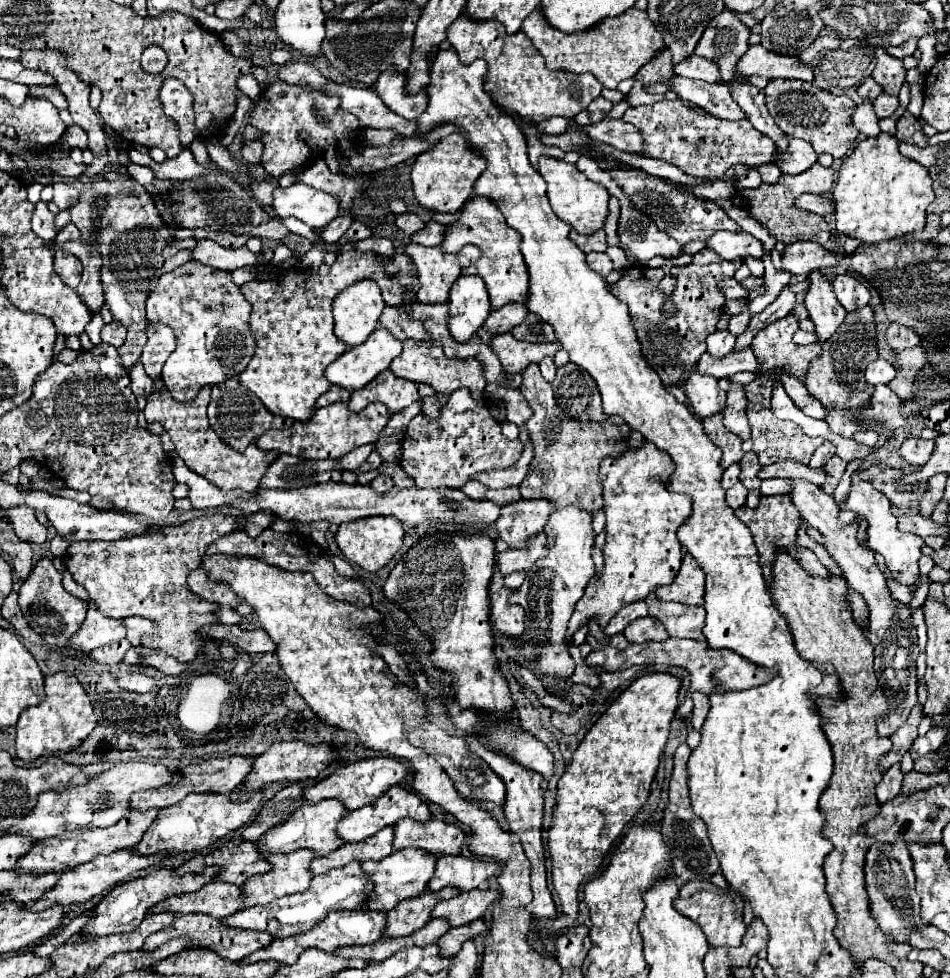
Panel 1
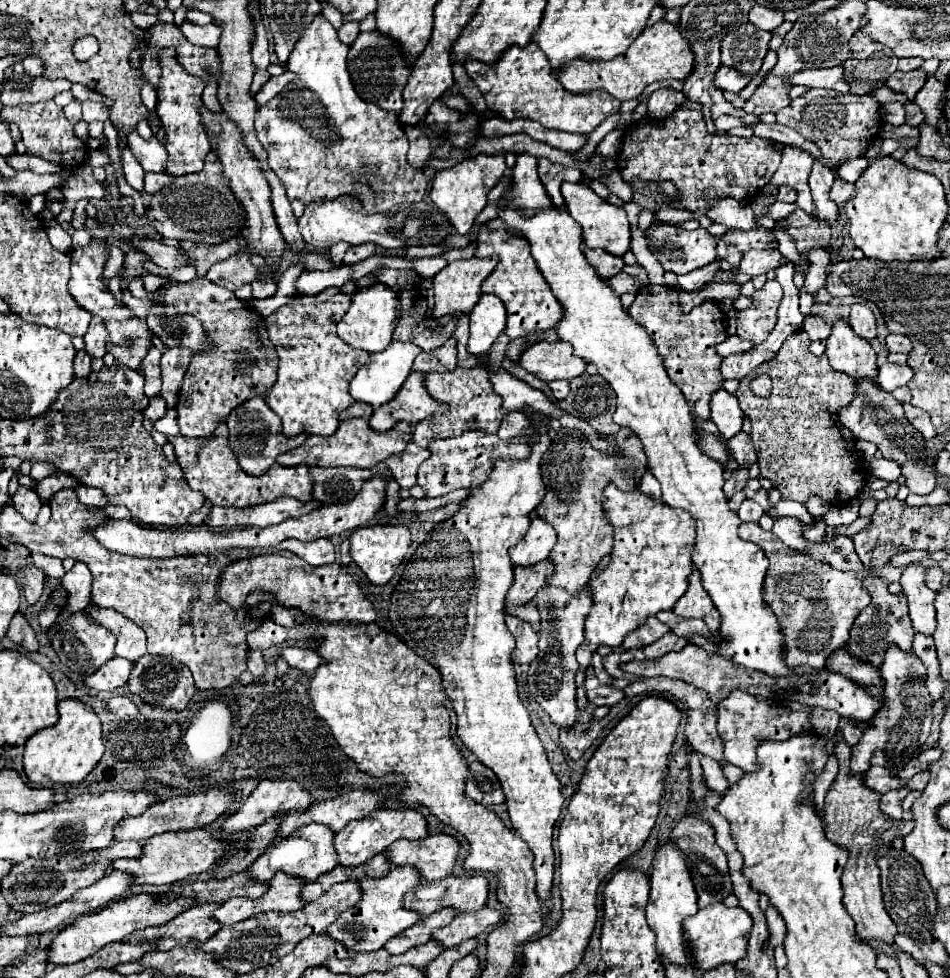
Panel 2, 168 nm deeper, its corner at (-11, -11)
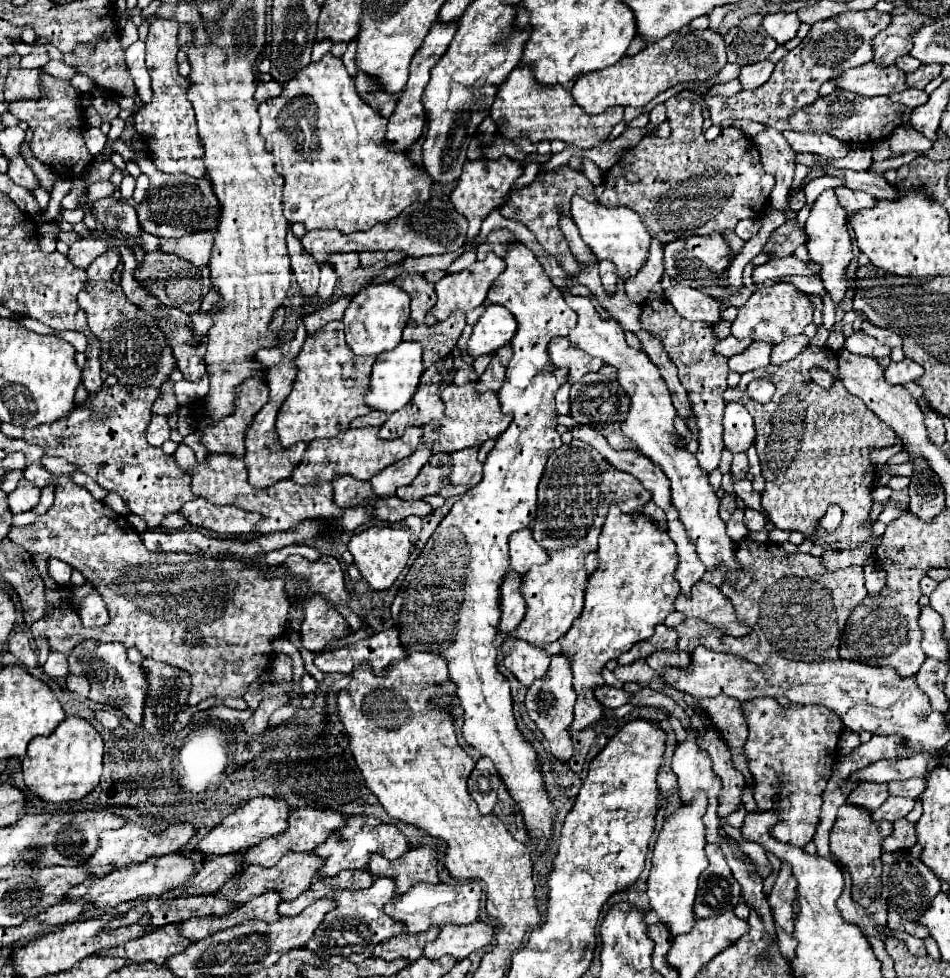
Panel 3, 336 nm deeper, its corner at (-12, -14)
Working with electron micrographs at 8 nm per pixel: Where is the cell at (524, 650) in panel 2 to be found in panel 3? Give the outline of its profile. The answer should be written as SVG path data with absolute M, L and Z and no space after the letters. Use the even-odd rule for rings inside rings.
M514 633L506 635L500 645L500 653L504 667L514 673L524 687L542 677L550 665L550 655L544 649L518 639Z

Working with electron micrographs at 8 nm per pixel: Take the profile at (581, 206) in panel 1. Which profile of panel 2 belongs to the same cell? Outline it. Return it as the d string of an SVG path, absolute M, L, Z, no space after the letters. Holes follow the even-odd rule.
M565 182L561 186L561 192L563 192L565 206L567 206L569 214L577 220L577 224L581 224L583 240L589 248L601 248L605 252L611 252L613 256L623 256L629 250L631 228L629 228L629 220L627 220L627 214L623 208L605 202L589 186L579 184L579 182L575 182L575 184Z

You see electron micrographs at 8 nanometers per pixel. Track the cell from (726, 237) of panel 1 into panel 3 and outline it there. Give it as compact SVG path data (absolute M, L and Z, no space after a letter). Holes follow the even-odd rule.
M790 255L790 257L774 259L774 261L768 261L764 265L754 267L752 281L764 283L764 281L778 281L778 279L788 277L788 275L816 275L816 273L820 273L818 263L814 263L814 261L804 263L796 255Z

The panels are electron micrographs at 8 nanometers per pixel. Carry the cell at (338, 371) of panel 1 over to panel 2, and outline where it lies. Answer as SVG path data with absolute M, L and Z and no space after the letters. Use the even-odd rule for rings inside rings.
M393 340L387 350L379 352L379 354L371 354L369 364L361 366L361 370L357 372L357 376L351 380L351 390L349 390L351 396L357 402L365 402L365 404L371 404L375 408L387 404L389 400L395 398L395 394L401 390L403 382L411 374L413 360L415 360L415 356L419 352L421 352L421 348L417 344L413 344L413 342Z

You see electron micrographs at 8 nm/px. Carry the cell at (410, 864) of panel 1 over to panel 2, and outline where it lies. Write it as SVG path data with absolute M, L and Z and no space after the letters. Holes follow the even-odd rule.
M395 866L383 878L361 878L361 904L341 912L341 916L327 928L327 934L353 952L379 950L389 938L401 934L419 920L417 912L401 908L401 900L407 890L413 890L421 882L423 880L413 866Z

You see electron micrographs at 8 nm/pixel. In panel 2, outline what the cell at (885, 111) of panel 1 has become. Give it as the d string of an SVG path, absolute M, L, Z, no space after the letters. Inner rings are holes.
M915 102L905 104L905 110L907 110L907 124L909 124L909 126L919 126L919 124L925 120L921 108L919 108Z

